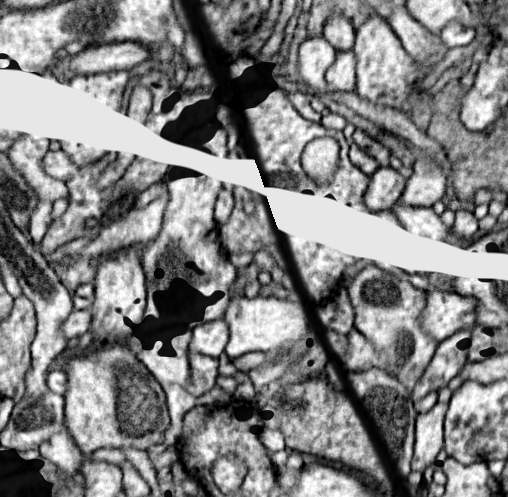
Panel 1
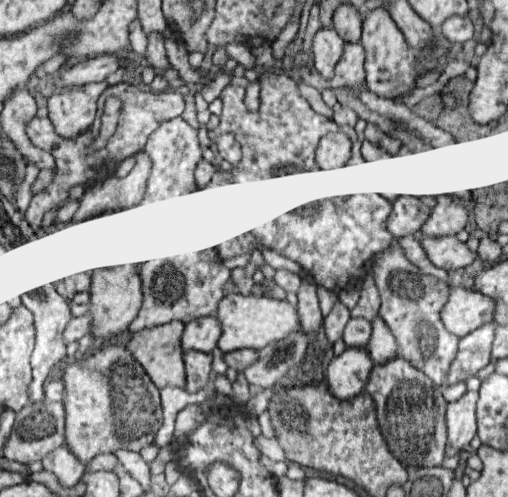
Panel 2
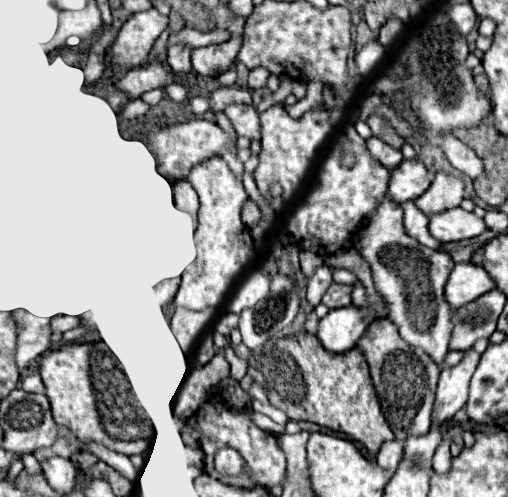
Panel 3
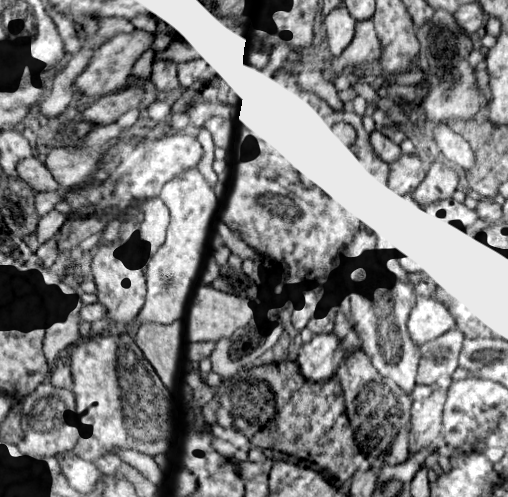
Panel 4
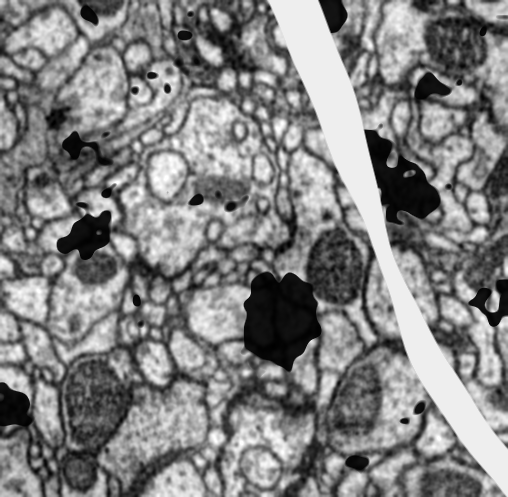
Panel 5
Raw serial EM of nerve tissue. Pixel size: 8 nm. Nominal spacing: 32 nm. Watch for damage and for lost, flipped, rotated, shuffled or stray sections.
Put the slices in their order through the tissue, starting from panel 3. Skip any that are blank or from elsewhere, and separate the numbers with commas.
3, 4, 2, 1, 5

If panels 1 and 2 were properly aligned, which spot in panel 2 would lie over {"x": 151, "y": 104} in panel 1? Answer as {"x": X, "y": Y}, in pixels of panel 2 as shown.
{"x": 123, "y": 106}

